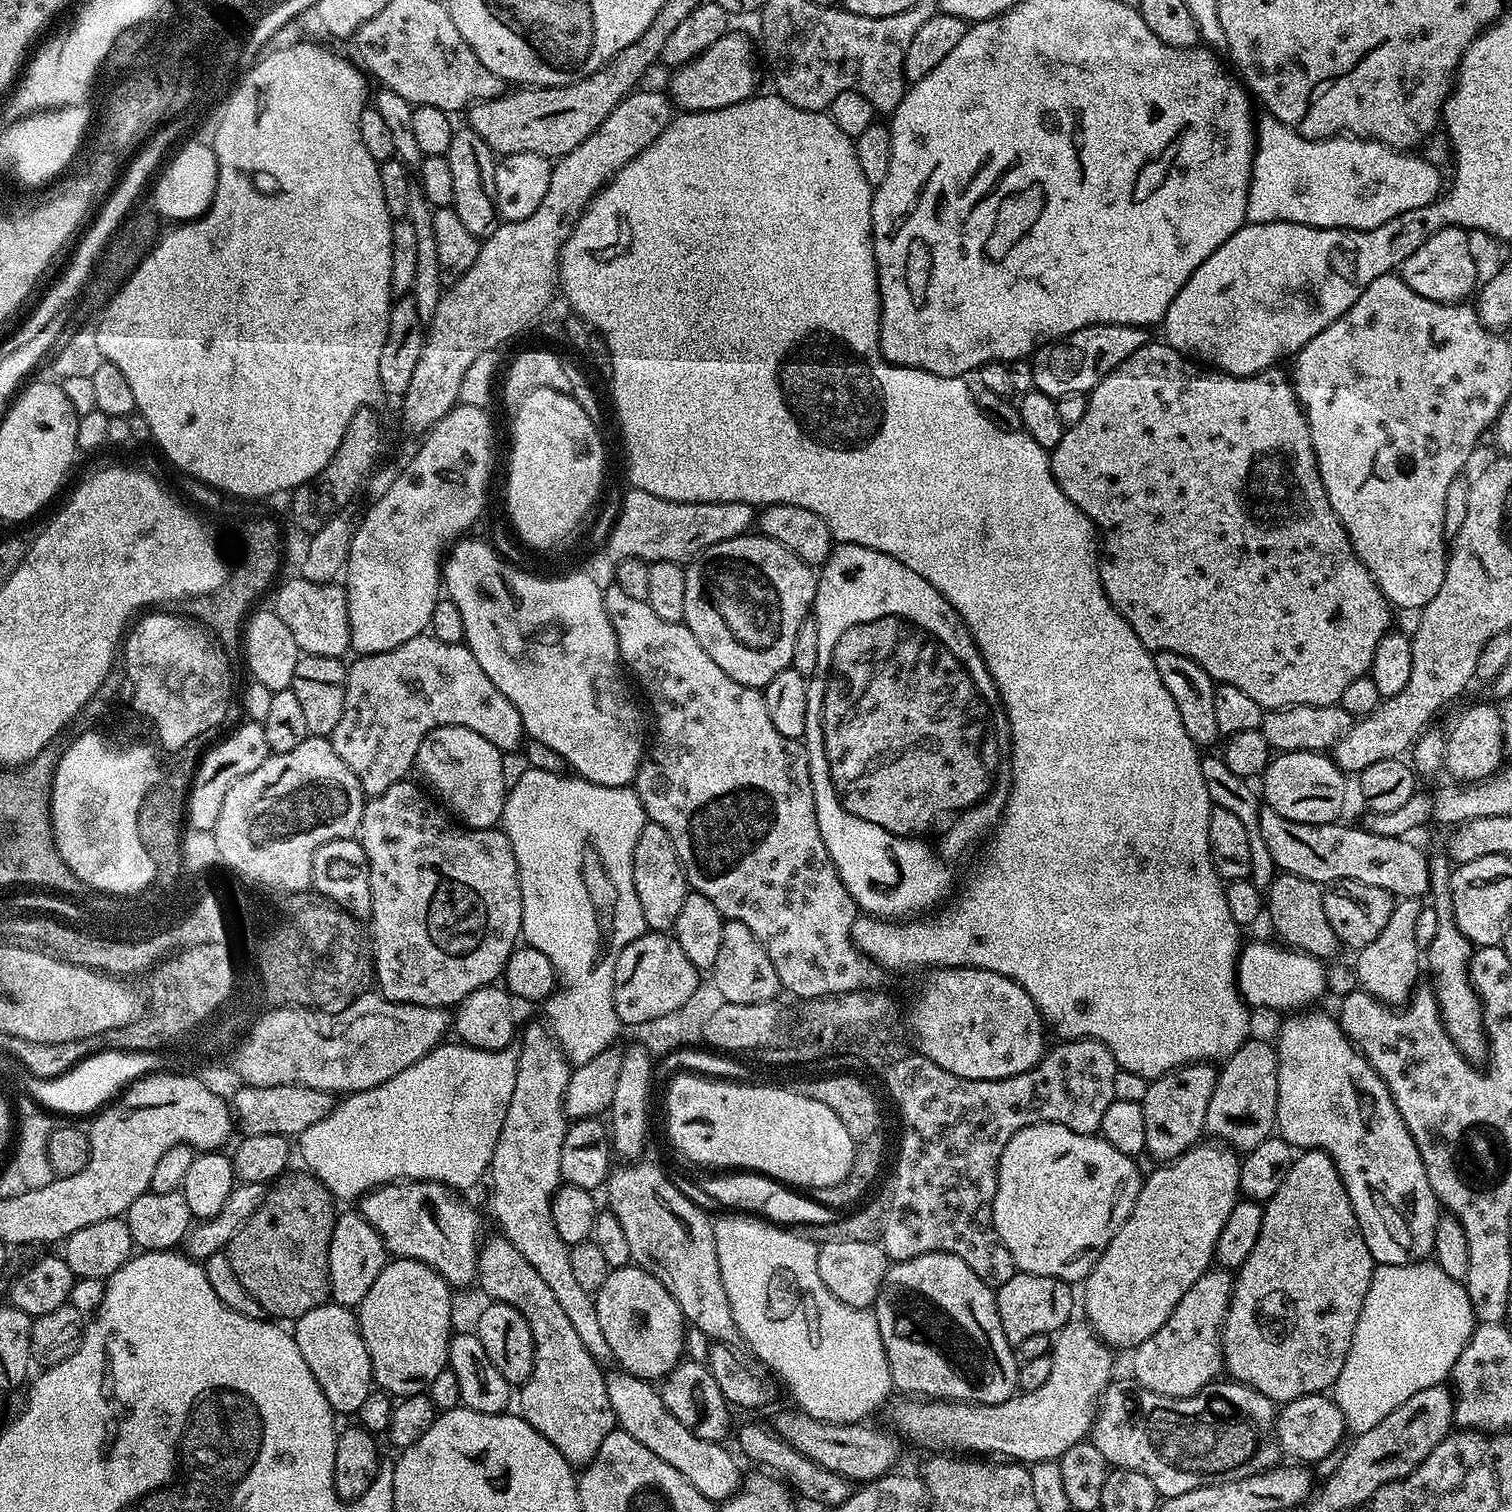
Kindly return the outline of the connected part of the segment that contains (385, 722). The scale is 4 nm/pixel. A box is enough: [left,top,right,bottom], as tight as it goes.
[330,634,525,798]

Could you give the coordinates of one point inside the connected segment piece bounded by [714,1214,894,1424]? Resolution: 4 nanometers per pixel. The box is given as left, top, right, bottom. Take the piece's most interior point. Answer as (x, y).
(830, 1355)

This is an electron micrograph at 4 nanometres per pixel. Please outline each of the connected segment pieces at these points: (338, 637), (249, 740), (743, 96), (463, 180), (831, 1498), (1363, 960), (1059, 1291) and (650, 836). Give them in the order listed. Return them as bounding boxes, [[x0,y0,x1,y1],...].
[[274,578,350,657],[186,722,270,833],[668,30,757,112],[448,126,498,237],[740,1424,850,1510],[1356,899,1422,1006],[995,1271,1074,1346],[634,823,689,932]]

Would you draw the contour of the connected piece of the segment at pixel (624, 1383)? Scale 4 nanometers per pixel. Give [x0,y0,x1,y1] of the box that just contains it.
[604,1370,742,1502]

